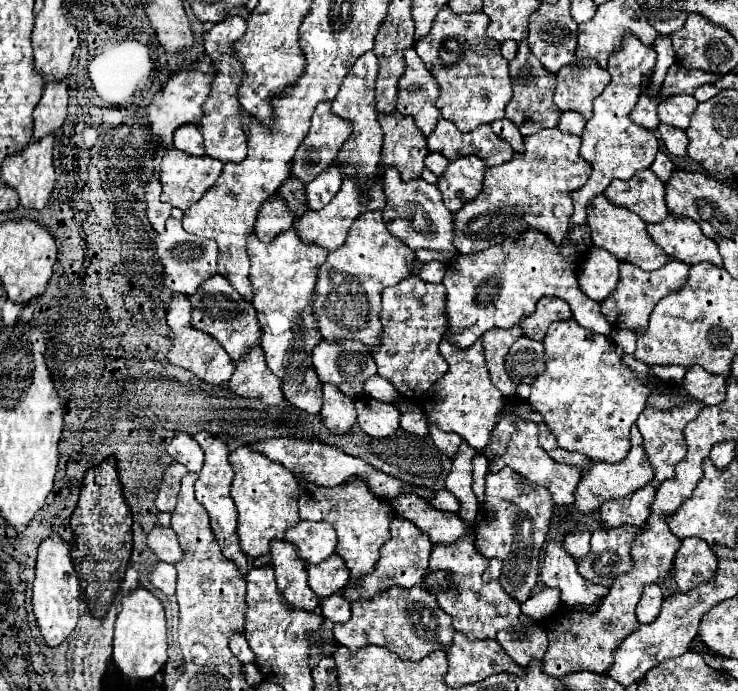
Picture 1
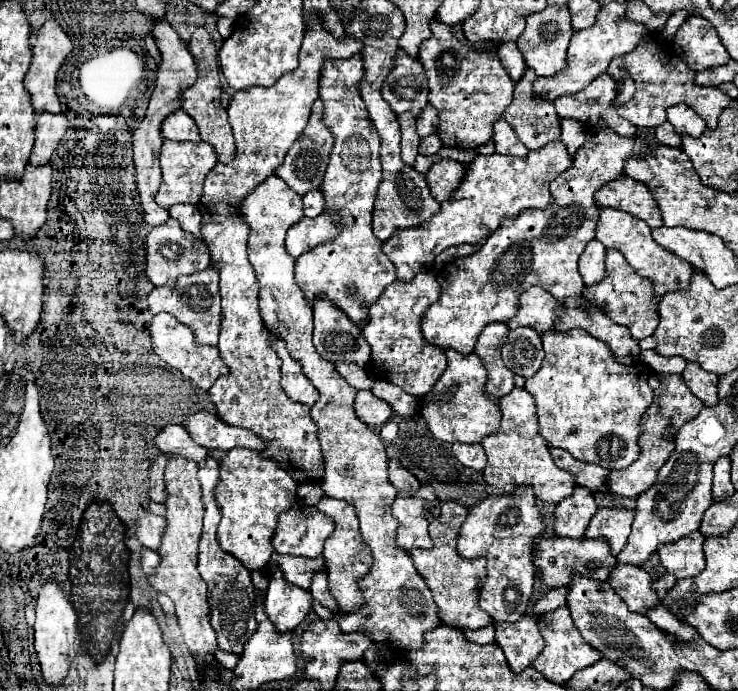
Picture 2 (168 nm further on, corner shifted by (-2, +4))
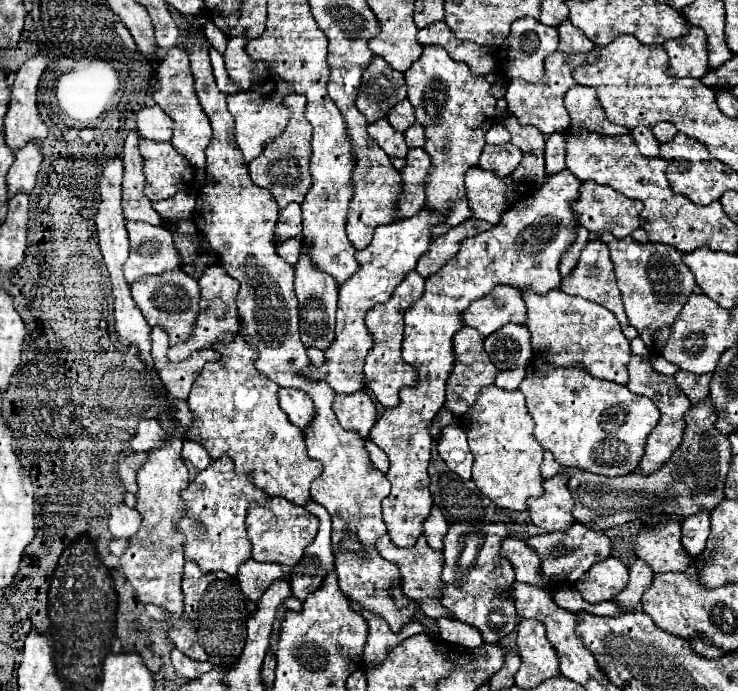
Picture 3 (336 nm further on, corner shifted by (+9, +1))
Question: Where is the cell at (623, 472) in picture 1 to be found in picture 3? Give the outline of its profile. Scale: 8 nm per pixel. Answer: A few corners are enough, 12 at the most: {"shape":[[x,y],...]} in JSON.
{"shape":[[632,355],[626,387],[660,409],[638,467],[652,473],[682,443],[692,403],[672,377]]}

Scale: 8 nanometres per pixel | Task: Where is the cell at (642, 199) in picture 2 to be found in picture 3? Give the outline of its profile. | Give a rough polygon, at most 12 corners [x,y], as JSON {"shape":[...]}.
{"shape":[[592,181],[570,207],[578,225],[624,239],[640,201]]}

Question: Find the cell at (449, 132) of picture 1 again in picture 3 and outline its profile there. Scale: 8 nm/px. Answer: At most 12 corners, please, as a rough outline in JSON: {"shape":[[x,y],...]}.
{"shape":[[404,99],[386,115],[396,131],[414,121],[414,107]]}

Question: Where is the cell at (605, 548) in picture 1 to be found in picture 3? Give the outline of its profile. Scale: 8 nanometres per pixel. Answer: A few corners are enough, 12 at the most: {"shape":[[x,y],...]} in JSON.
{"shape":[[502,539],[516,581],[544,587],[540,559],[524,541]]}

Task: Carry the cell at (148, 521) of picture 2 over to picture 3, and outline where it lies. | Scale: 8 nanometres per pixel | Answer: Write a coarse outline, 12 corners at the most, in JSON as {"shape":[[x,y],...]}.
{"shape":[[114,505],[108,529],[114,537],[132,537],[140,515],[126,505]]}

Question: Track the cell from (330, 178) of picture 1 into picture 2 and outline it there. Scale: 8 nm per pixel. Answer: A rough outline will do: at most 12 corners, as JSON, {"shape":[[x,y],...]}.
{"shape":[[321,190],[303,196],[305,216],[315,218],[325,210]]}

